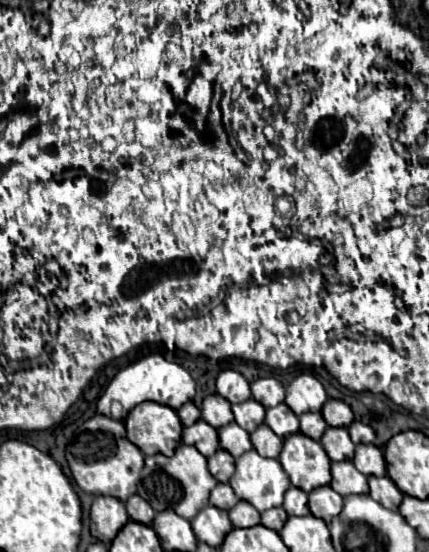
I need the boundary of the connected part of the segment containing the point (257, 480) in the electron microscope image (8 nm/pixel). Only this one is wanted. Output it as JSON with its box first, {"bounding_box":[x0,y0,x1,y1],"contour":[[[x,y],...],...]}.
{"bounding_box":[229,449,291,511],"contour":[[[255,449],[235,461],[235,473],[229,481],[235,495],[251,503],[257,511],[267,511],[283,505],[283,495],[291,487],[277,459],[261,457]]]}

